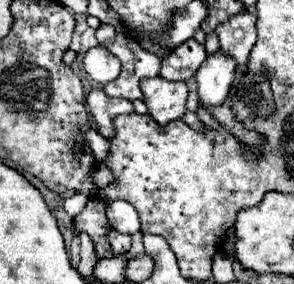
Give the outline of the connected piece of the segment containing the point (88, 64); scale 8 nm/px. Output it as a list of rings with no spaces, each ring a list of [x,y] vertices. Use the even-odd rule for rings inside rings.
[[[95,46],[95,48],[91,48],[91,50],[85,54],[85,58],[83,58],[83,66],[85,66],[87,74],[89,74],[95,82],[99,82],[99,84],[103,84],[103,86],[105,86],[107,82],[115,80],[115,78],[119,76],[119,72],[121,72],[119,60],[117,60],[111,52],[107,52],[105,46]]]

